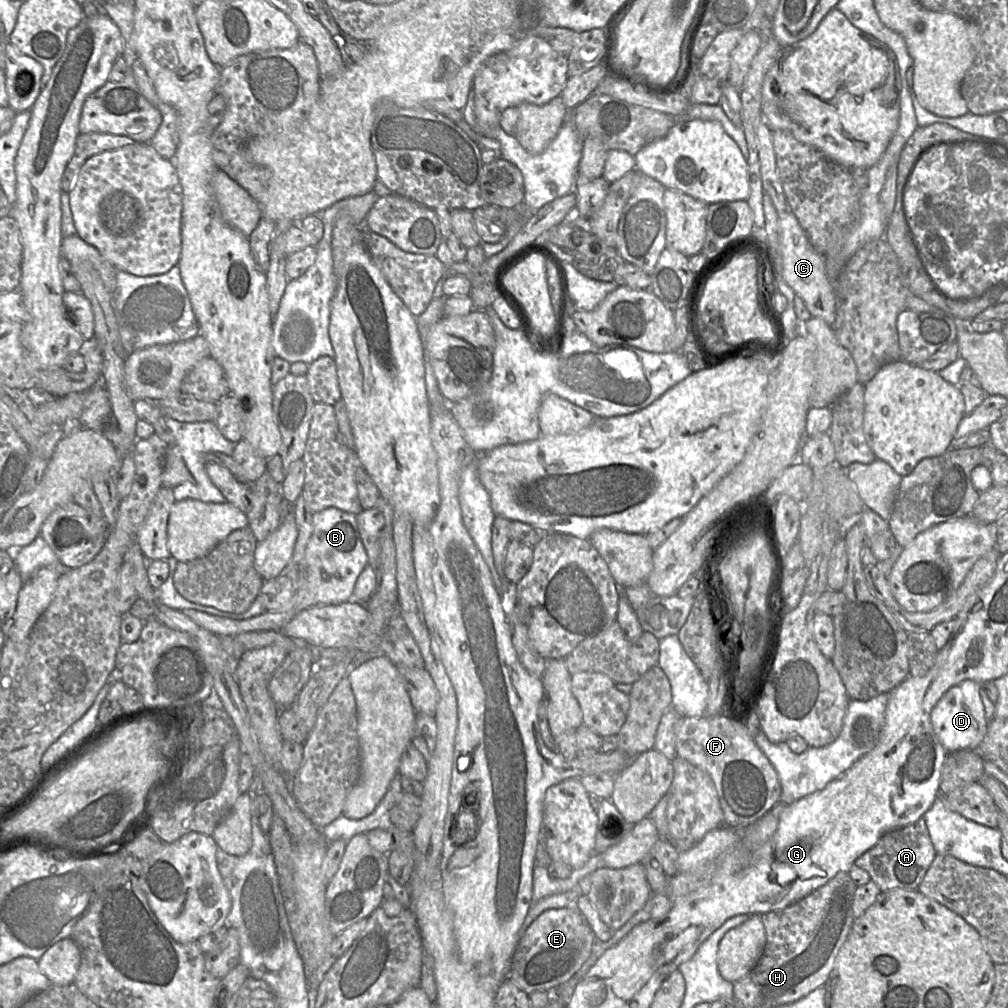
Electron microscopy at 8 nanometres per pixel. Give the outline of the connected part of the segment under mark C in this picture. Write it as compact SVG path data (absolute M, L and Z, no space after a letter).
M791 210L778 213L778 233L782 260L782 278L801 297L813 317L820 317L829 325L836 318L837 297L829 281L824 258L815 250Z

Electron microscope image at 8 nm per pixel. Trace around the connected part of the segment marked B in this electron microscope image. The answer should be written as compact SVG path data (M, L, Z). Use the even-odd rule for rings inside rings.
M329 507L313 514L313 533L306 547L306 561L308 565L308 579L306 584L296 591L292 603L286 608L266 611L264 614L249 618L247 620L232 620L218 616L209 615L197 610L184 609L183 614L189 617L198 626L214 633L218 636L236 636L245 632L254 631L282 631L301 611L316 605L341 604L349 602L353 598L356 581L365 567L368 565L368 556L361 540L356 521L356 515L344 512L335 507Z

